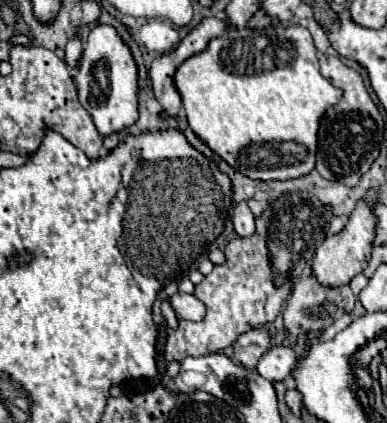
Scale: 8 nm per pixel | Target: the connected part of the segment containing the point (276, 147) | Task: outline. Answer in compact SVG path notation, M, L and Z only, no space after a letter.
M282 25L282 29L232 27L230 37L216 37L206 51L186 59L176 71L174 81L192 131L236 171L262 181L298 179L314 169L320 119L342 97L342 89L320 75L312 35L300 25Z

